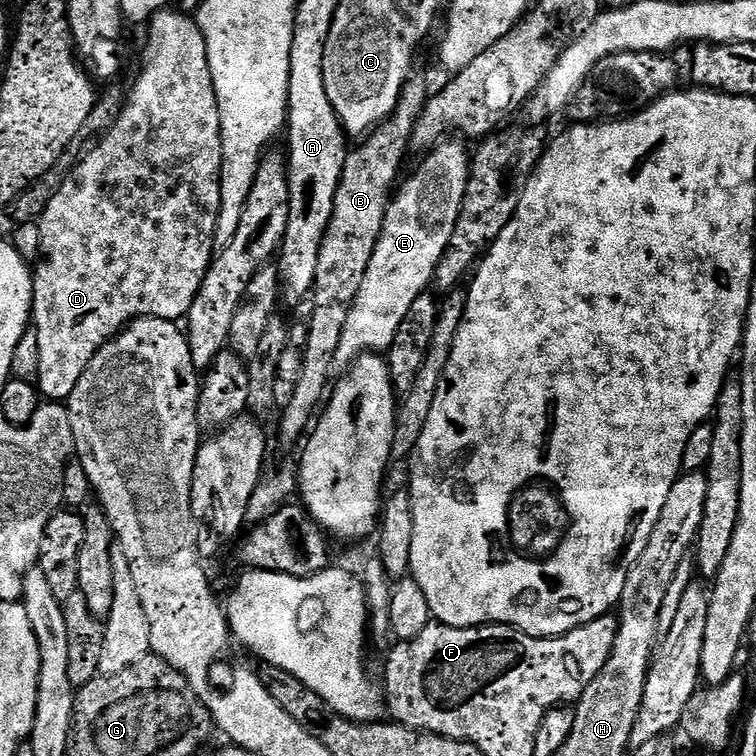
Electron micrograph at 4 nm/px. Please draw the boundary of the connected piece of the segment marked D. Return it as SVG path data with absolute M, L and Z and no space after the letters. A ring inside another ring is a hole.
M165 10L156 13L147 21L148 41L144 44L144 61L140 64L140 73L132 84L132 92L127 93L124 109L114 122L114 126L106 135L101 136L85 151L76 163L76 169L67 176L54 198L50 198L50 206L41 214L38 221L42 234L40 258L34 268L32 278L32 318L34 331L38 334L38 378L35 383L45 401L64 402L70 394L74 394L74 386L86 374L92 365L94 354L102 345L107 344L114 336L119 336L133 320L141 320L144 316L153 316L173 322L185 319L206 278L209 266L212 265L216 247L216 227L220 217L220 171L222 170L222 134L220 133L220 115L218 114L218 98L214 94L214 82L210 74L210 62L206 54L206 38L200 25L191 15L183 11Z

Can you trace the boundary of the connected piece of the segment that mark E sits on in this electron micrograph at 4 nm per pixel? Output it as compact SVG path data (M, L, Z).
M456 138L441 140L421 159L424 161L417 166L416 173L408 181L405 179L393 195L378 246L374 246L374 258L370 258L370 266L366 266L366 278L362 278L362 286L358 286L358 298L354 298L350 318L346 318L346 327L342 329L337 369L347 369L362 355L387 350L394 342L394 334L398 334L398 326L402 326L402 318L406 318L410 306L414 306L414 298L429 291L450 234L454 234L472 169L470 148L468 152L467 146L459 142L464 143Z

